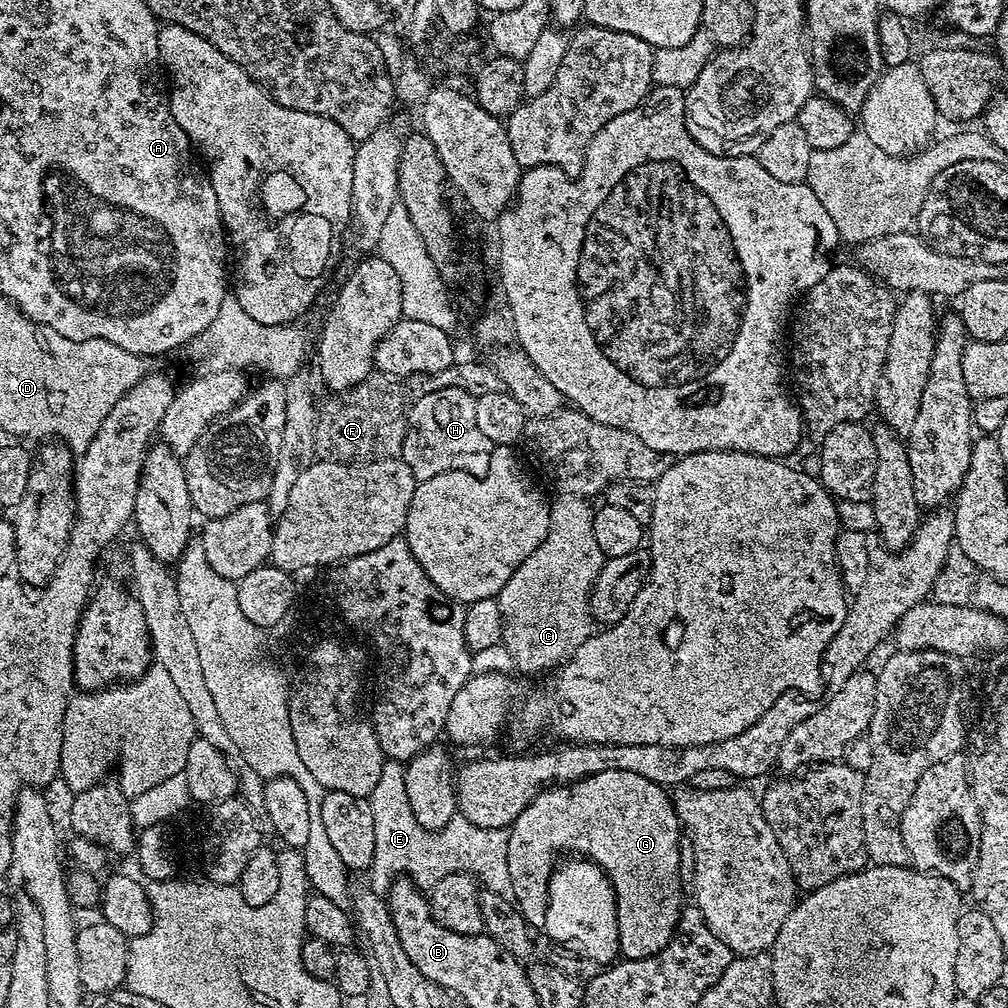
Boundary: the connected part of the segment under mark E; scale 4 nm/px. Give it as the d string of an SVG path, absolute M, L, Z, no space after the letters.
M385 761L382 776L368 797L374 819L374 858L368 869L369 887L381 896L387 895L393 879L405 876L422 890L432 888L446 874L466 872L475 876L486 889L513 901L509 868L509 831L503 828L474 826L457 814L438 832L422 830L406 795L403 763Z

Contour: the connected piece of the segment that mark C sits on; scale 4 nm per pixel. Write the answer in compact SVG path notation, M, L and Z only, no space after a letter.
M557 495L555 499L550 504L550 530L546 530L542 546L538 546L538 550L534 550L534 554L530 554L530 558L526 558L526 562L522 562L522 566L510 574L510 582L502 586L498 597L500 613L504 619L502 642L506 650L510 650L515 671L543 673L559 668L594 631L588 599L606 559L602 550L598 550L598 541L594 538L594 508L582 496Z

